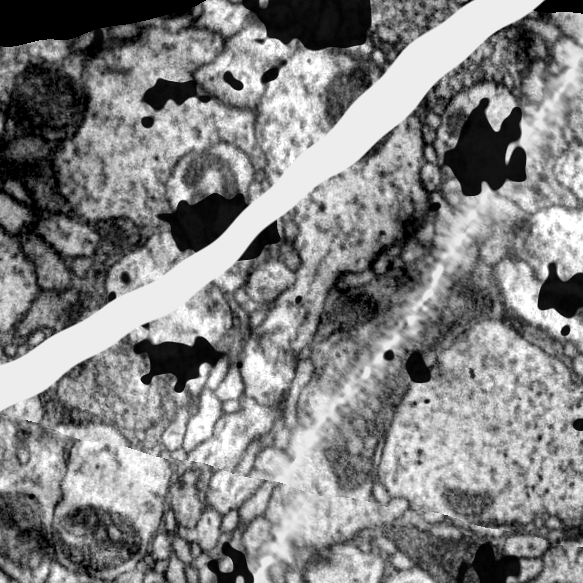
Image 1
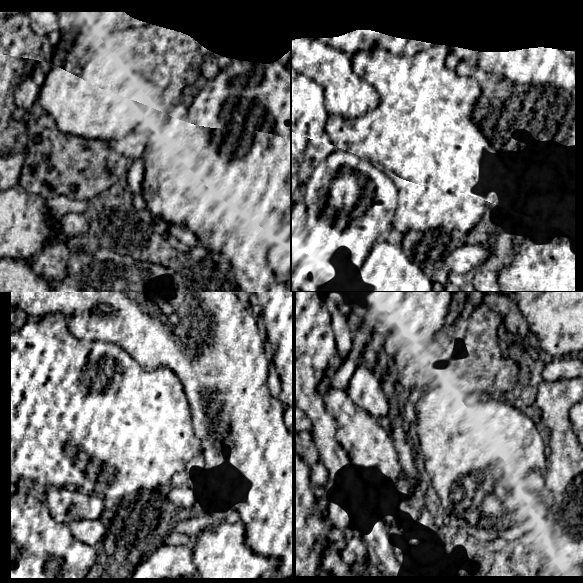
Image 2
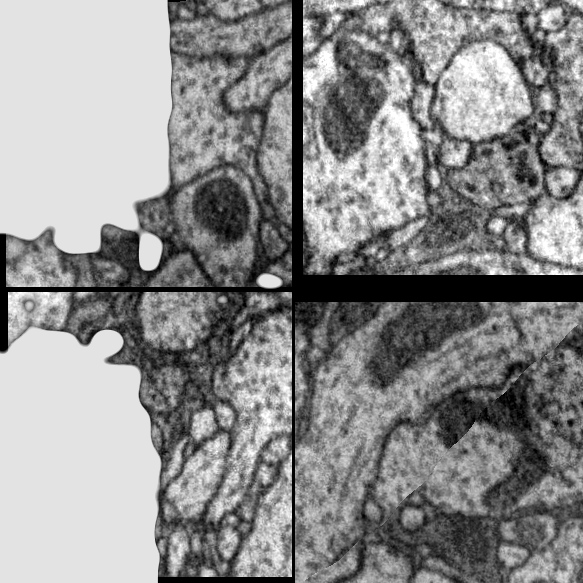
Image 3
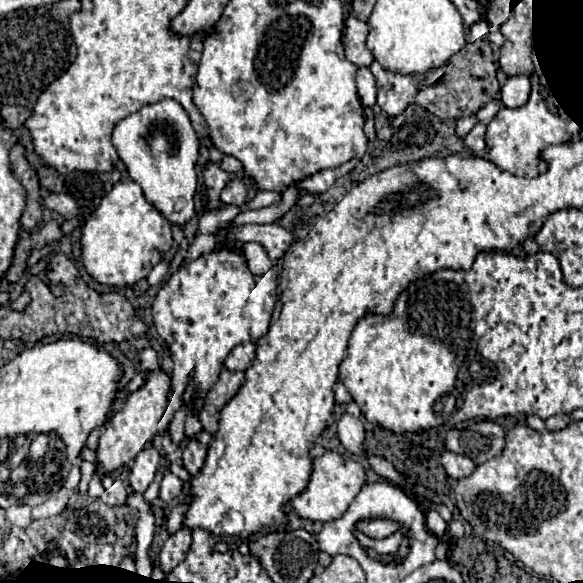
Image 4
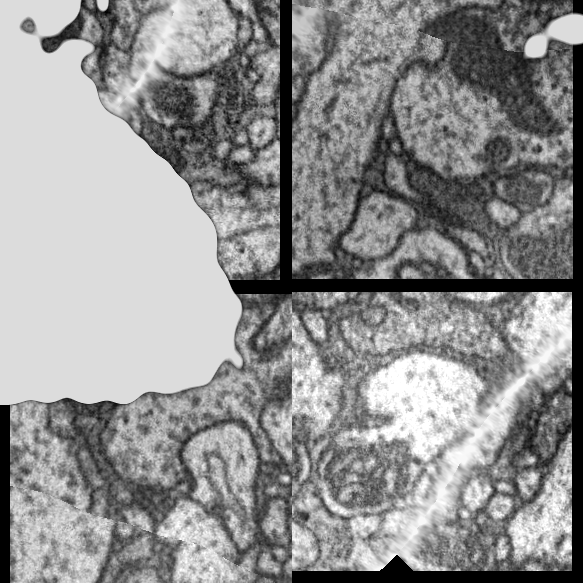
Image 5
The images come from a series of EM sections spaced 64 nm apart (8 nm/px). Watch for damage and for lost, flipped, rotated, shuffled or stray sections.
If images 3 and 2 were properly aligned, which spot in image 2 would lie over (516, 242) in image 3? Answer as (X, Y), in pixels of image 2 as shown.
(51, 237)

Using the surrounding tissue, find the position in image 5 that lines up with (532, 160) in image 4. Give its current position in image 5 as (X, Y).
(274, 197)

